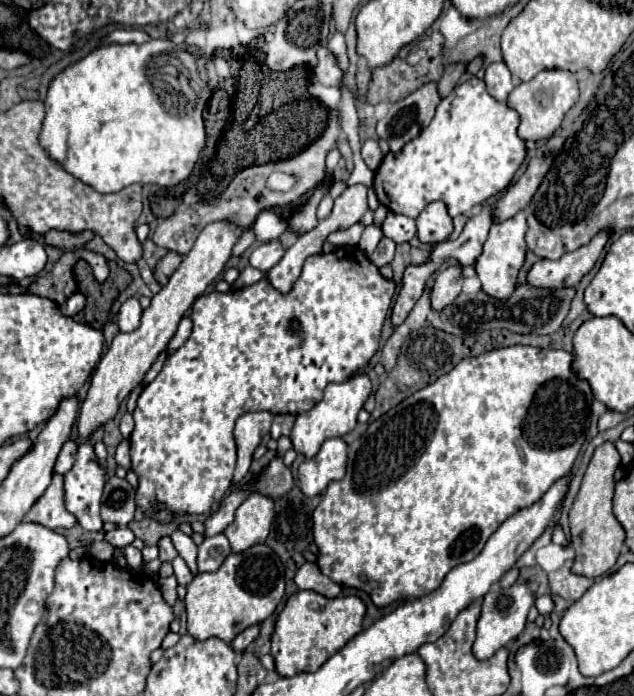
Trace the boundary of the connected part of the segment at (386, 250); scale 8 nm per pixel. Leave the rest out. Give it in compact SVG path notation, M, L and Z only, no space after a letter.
M382 237L380 245L378 245L378 248L374 251L374 255L370 256L372 263L374 263L378 269L384 267L384 265L388 265L388 263L392 261L392 257L394 257L394 249L396 249L396 243L394 243L392 239L388 239L388 237Z

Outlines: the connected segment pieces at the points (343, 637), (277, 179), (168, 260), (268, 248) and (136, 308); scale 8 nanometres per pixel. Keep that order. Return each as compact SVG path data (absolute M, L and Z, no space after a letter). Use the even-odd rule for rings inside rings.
M298 591L288 597L278 615L272 635L272 657L280 677L294 677L298 673L318 671L328 657L338 653L354 635L362 631L366 605L356 595L326 599L316 591Z
M272 173L268 179L268 187L274 191L288 191L294 183L296 183L296 179L286 173Z
M168 251L154 267L154 277L160 285L166 285L170 275L178 269L178 265L182 263L182 255L178 255L176 251Z
M270 241L270 243L262 243L258 245L252 255L250 255L250 265L260 269L262 273L270 271L284 255L284 249L280 245L280 241Z
M134 297L126 299L118 311L120 331L134 331L134 327L140 325L140 317L142 317L142 307L140 307L138 299L134 299Z

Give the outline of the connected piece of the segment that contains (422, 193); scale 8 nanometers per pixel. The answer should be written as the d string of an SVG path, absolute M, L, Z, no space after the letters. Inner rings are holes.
M470 77L462 85L456 85L452 93L440 101L432 123L424 127L424 131L416 139L406 143L400 153L390 151L384 157L374 175L374 189L380 203L388 207L388 211L412 219L416 219L418 213L432 201L444 201L450 217L470 211L474 205L484 203L486 199L504 191L512 183L520 165L524 163L526 145L516 133L518 125L520 125L520 115L506 103L492 99L482 79Z

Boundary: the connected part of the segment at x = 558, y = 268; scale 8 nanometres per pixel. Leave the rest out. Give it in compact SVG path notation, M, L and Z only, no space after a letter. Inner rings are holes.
M602 229L590 245L584 245L572 253L562 255L556 261L540 259L528 273L528 283L534 287L544 289L558 289L558 287L572 287L578 285L580 279L594 267L604 245L612 237L612 229Z

